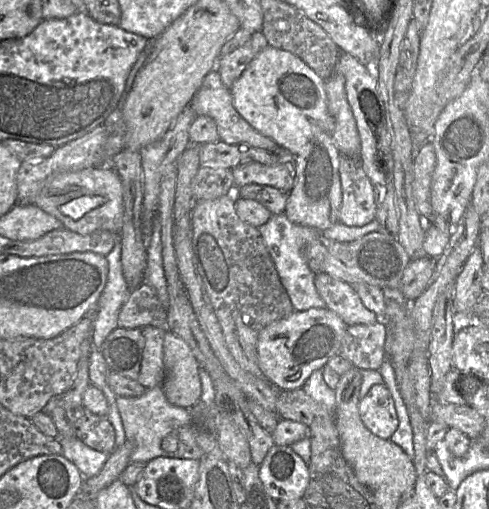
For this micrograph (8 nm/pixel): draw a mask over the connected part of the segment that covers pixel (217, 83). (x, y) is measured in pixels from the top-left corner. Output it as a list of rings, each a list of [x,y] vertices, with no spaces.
[[[216,69],[211,70],[205,76],[200,88],[189,103],[189,107],[193,110],[195,116],[205,115],[211,117],[217,125],[220,140],[228,144],[264,149],[271,153],[282,150],[275,141],[258,132],[241,117],[233,105],[230,89],[223,84]]]

